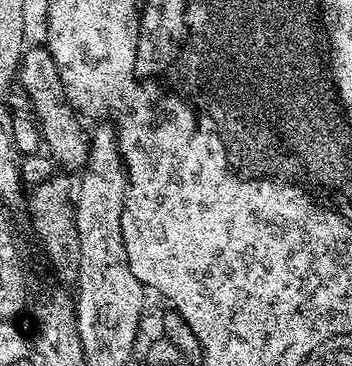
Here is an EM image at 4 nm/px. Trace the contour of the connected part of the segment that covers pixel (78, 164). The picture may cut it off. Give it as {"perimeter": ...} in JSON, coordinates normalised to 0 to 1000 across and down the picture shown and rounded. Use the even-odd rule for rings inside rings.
{"perimeter":[[[111,123],[80,131],[48,191],[48,227],[60,232],[94,303],[97,328],[111,344],[114,377],[125,399],[145,404],[145,429],[179,462],[233,464],[259,421],[259,380],[250,355],[236,355],[227,311],[205,298],[179,260],[159,175],[136,137]]]}

